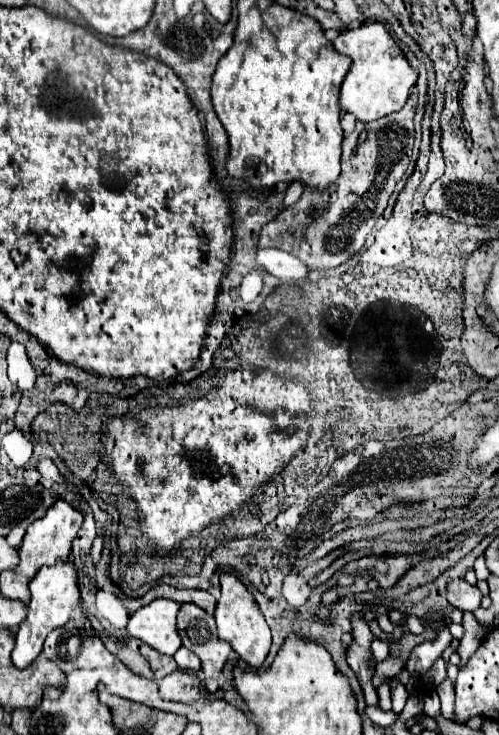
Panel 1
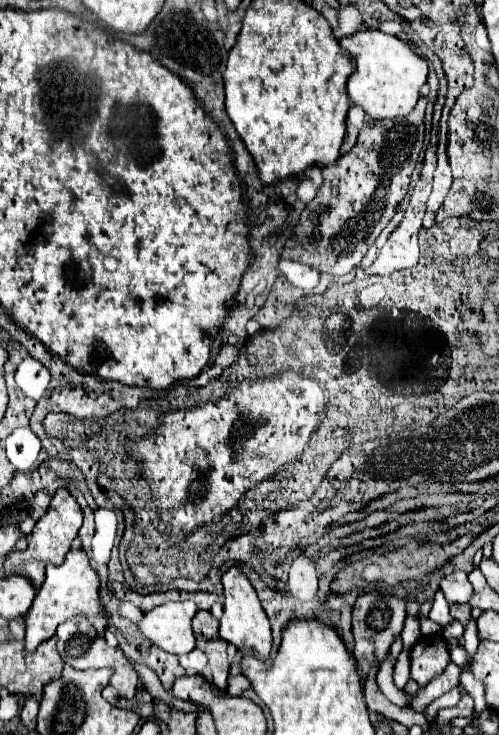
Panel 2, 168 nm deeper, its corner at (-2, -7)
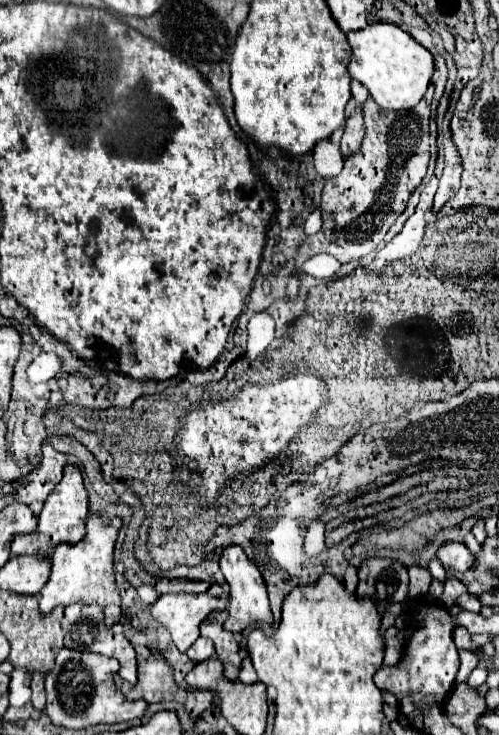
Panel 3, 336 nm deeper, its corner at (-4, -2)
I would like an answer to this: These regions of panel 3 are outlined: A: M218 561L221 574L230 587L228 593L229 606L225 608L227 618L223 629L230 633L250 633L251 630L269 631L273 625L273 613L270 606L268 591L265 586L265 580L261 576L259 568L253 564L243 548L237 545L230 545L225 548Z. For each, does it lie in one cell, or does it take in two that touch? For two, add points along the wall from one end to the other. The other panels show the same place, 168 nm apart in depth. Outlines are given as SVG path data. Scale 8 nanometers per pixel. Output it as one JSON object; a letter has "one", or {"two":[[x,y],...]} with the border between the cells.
{"A":"one"}

